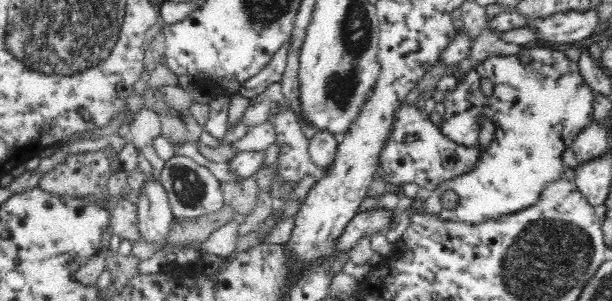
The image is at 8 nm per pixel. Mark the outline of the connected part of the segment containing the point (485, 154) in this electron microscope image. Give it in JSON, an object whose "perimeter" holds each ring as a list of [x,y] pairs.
{"perimeter":[[[529,45],[518,55],[490,57],[461,76],[453,91],[446,92],[444,114],[440,123],[442,133],[458,145],[480,149],[476,115],[486,115],[496,121],[496,137],[492,145],[480,149],[480,157],[469,172],[439,183],[434,190],[424,192],[424,201],[418,211],[422,215],[435,215],[440,221],[461,221],[478,225],[490,219],[516,213],[536,203],[542,187],[558,179],[566,170],[562,167],[562,152],[571,147],[576,134],[592,121],[594,91],[579,72],[579,64],[571,61],[558,46]]]}

